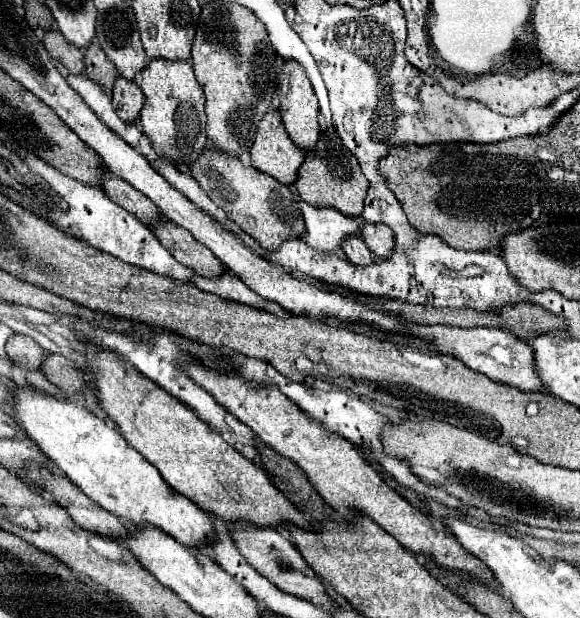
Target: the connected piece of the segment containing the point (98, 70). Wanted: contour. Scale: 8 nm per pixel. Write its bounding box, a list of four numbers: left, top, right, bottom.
[85,44,117,90]

